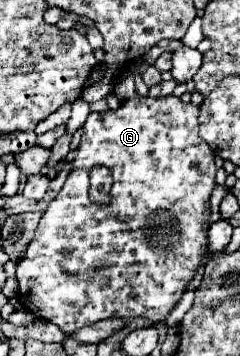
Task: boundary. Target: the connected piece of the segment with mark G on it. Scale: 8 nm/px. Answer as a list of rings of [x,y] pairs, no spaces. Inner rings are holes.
[[[133,95],[131,99],[123,101],[119,105],[119,109],[111,111],[101,111],[101,113],[91,113],[83,125],[83,135],[81,135],[81,143],[77,149],[77,155],[71,163],[71,171],[69,177],[63,185],[63,189],[57,193],[57,197],[51,201],[51,205],[47,207],[45,215],[39,221],[39,227],[35,231],[33,241],[29,243],[25,257],[17,263],[17,281],[19,281],[19,301],[23,303],[23,307],[27,311],[31,311],[33,315],[47,319],[51,323],[55,323],[57,327],[61,327],[61,331],[65,331],[67,335],[71,335],[73,331],[93,325],[101,319],[109,319],[109,317],[123,317],[127,323],[137,319],[137,317],[147,317],[153,321],[161,321],[175,305],[177,301],[183,297],[187,285],[191,283],[199,261],[203,257],[209,255],[207,249],[207,227],[209,227],[209,195],[215,187],[215,155],[211,151],[211,147],[199,137],[197,129],[197,119],[199,119],[199,107],[195,107],[193,103],[183,103],[179,97],[169,95],[169,97],[161,97],[161,99],[151,99],[151,97],[141,97],[141,95]],[[93,165],[105,165],[109,167],[111,175],[113,175],[113,187],[111,187],[111,205],[95,205],[89,199],[89,171]]]

